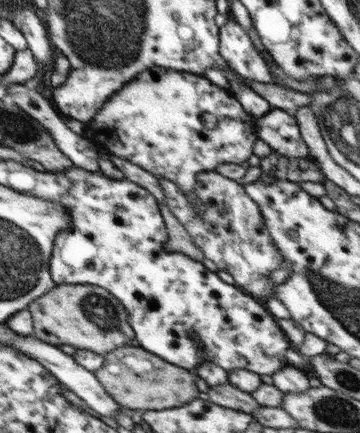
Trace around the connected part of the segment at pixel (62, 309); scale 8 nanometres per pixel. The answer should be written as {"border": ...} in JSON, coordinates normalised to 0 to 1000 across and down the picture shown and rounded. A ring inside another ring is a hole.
{"border":[[[153,658],[117,686],[89,695],[75,711],[86,721],[100,783],[147,799],[194,797],[208,806],[244,808],[264,818],[294,818],[328,799],[361,794],[372,785],[369,760],[356,748],[353,721],[339,700],[292,665],[261,658]]]}

